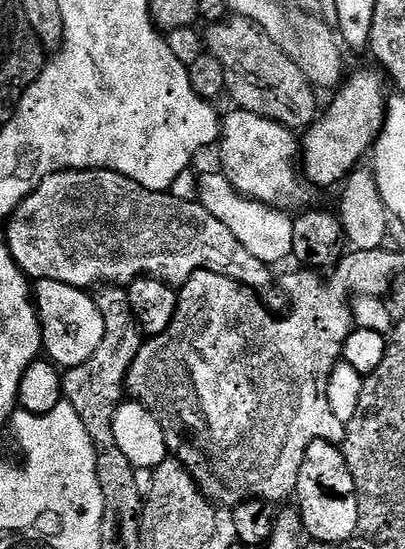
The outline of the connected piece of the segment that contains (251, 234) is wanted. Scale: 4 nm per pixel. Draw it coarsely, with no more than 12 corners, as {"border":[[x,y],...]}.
{"border":[[223,172],[196,195],[250,255],[289,260],[293,218],[242,196]]}

